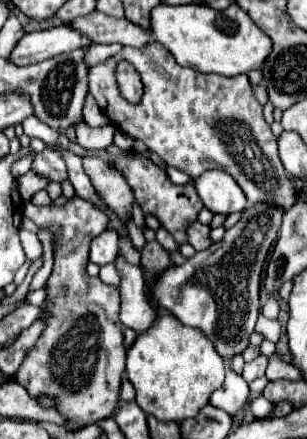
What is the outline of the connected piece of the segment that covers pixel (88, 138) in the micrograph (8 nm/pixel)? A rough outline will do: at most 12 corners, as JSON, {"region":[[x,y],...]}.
{"region":[[77,125],[83,149],[107,149],[113,143],[111,127]]}

